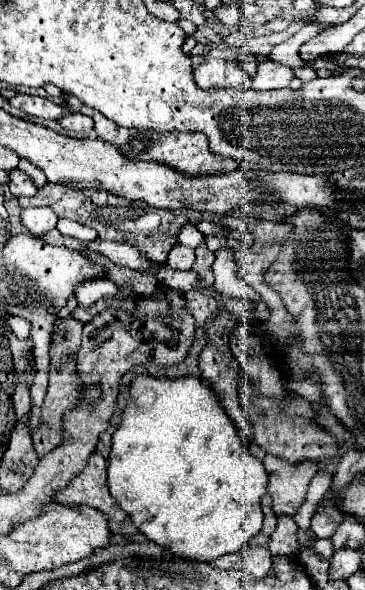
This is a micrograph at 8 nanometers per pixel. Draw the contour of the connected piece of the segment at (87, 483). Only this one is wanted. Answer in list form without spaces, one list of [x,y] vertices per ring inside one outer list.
[[[94,451],[88,457],[86,467],[56,493],[56,501],[62,505],[88,505],[102,511],[108,517],[108,529],[116,535],[138,533],[130,517],[114,503],[106,483],[106,461]]]

